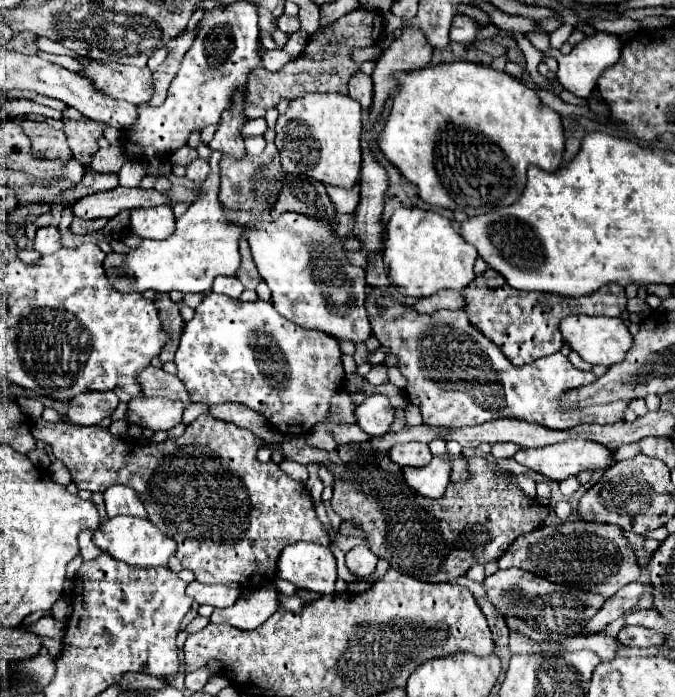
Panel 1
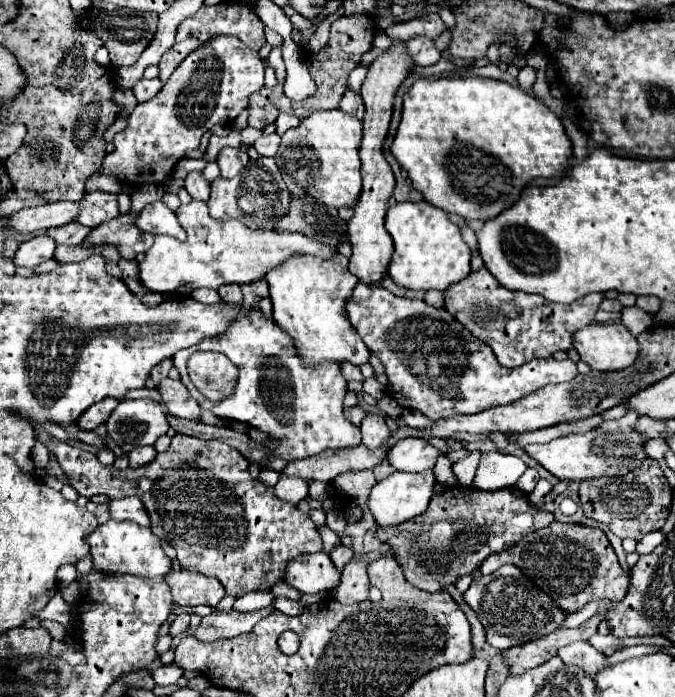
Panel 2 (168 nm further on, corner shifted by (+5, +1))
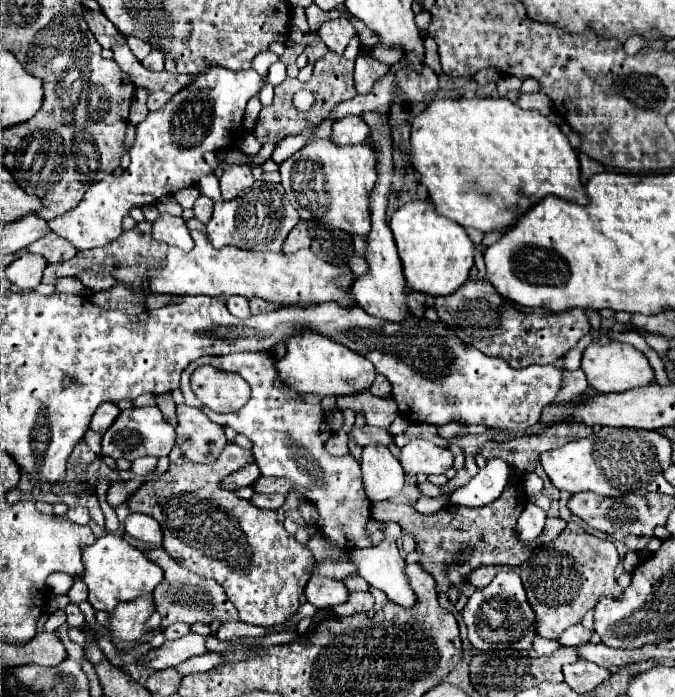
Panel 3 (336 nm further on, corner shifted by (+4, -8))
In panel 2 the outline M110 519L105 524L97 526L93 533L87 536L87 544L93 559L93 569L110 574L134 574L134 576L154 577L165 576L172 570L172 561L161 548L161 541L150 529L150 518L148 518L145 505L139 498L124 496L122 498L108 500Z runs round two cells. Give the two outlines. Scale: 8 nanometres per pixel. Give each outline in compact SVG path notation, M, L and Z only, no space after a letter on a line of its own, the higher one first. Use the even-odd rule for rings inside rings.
M124 496L108 500L110 519L118 521L136 522L139 526L150 527L145 505L139 498Z
M109 519L105 524L97 526L93 533L87 536L87 544L93 559L93 569L110 574L134 574L134 576L154 577L165 576L172 570L172 561L161 548L161 541L151 532L150 527L139 526L136 522Z

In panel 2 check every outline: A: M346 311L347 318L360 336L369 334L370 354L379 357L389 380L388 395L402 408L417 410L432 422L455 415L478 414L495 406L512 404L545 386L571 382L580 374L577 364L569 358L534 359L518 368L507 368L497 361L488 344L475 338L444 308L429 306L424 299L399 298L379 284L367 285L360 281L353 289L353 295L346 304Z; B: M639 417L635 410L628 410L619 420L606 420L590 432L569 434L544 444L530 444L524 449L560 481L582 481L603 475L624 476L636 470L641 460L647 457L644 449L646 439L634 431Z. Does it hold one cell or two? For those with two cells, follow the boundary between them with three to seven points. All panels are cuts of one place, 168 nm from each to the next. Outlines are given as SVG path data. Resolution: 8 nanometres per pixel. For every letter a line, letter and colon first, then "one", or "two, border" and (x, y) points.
A: one
B: one

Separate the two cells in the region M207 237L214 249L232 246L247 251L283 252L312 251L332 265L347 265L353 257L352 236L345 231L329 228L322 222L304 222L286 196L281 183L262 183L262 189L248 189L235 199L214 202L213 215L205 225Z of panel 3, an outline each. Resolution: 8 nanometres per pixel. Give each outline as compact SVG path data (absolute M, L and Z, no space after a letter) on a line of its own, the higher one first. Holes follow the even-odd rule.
M262 183L262 189L248 189L235 199L214 202L213 215L205 225L214 249L232 246L247 251L281 252L284 240L300 222L296 208L286 196L281 183Z
M301 220L284 240L281 252L295 254L299 250L312 251L320 259L332 265L347 265L353 257L352 236L345 231L329 228L322 222Z

